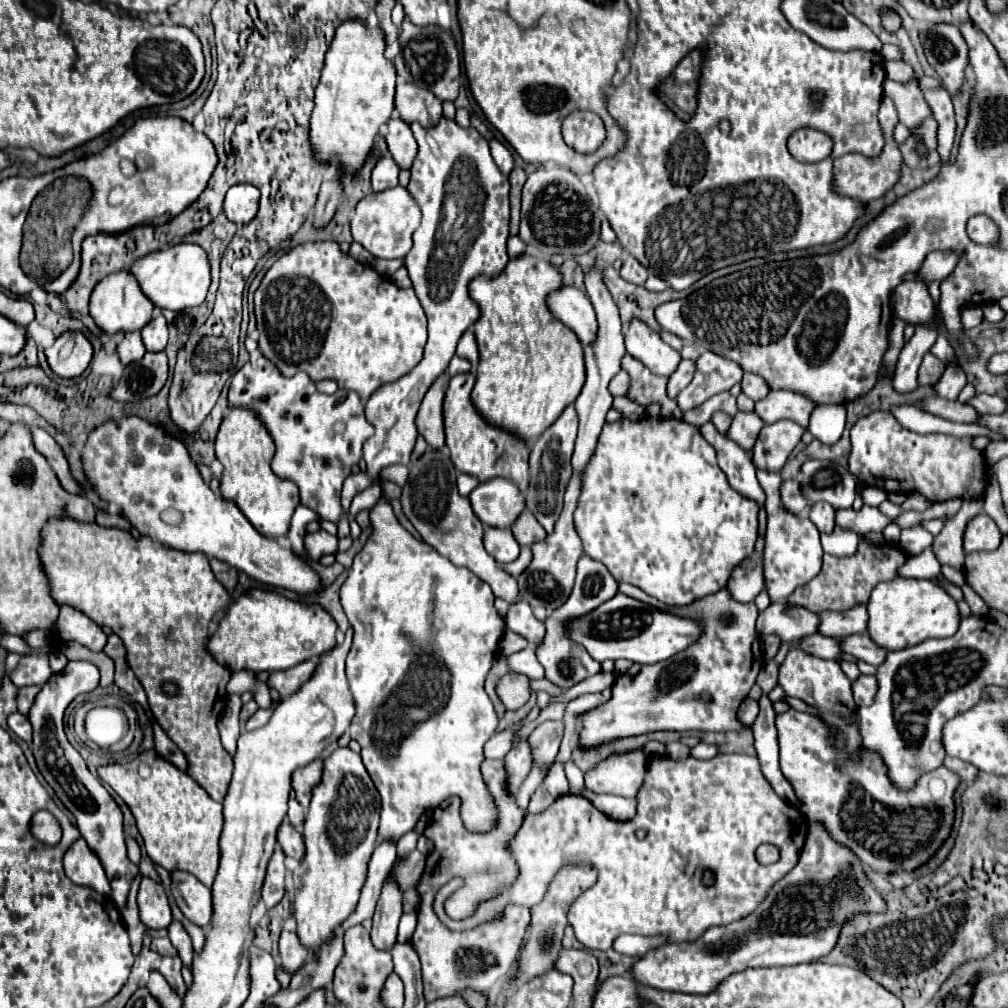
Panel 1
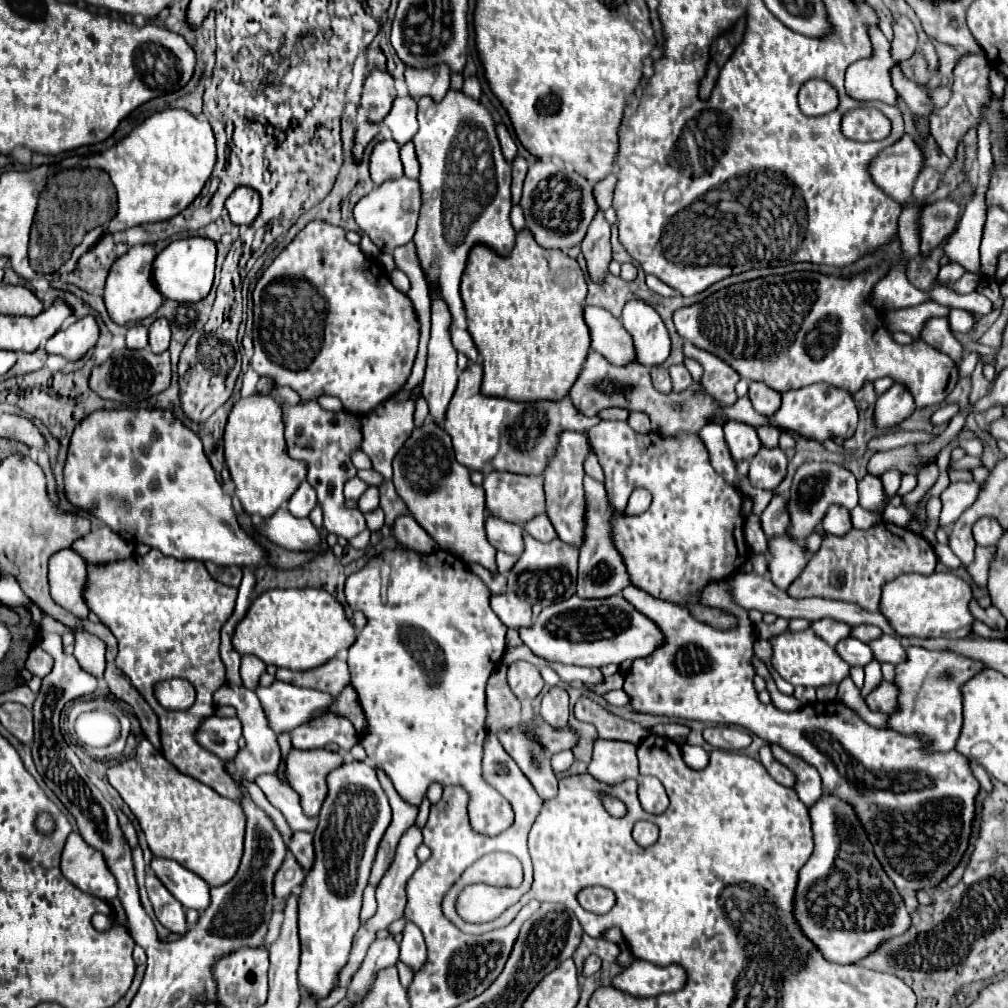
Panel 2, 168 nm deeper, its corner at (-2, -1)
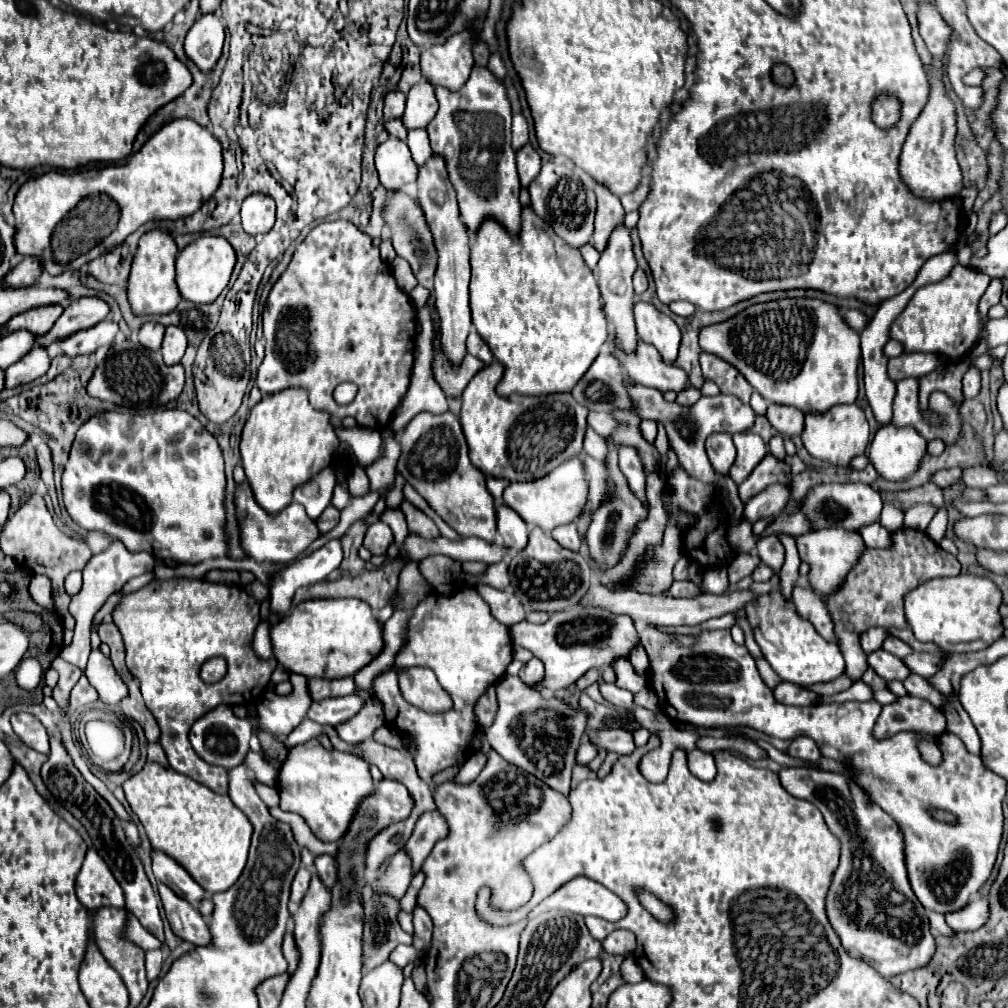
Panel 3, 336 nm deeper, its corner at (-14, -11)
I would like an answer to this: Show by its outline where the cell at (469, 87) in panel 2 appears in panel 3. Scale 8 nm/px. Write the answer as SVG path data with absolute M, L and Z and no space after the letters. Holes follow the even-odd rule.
M494 52L490 56L490 62L488 62L488 68L498 76L498 78L504 78L506 76L506 62L502 60L500 52Z

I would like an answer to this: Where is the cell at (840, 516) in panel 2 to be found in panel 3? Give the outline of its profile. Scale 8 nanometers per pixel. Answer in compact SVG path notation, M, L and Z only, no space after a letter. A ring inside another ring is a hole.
M870 524L858 530L864 538L868 548L890 548L892 546L892 532L886 530L882 524Z

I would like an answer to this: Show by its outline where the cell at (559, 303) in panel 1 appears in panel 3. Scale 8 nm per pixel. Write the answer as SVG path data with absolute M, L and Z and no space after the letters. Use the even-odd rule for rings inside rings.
M610 336L610 344L612 344L612 354L616 354L620 364L624 364L624 370L640 384L656 388L660 392L668 392L668 390L682 392L684 388L690 386L688 374L676 364L664 364L662 356L656 352L654 346L644 344L640 340L634 354L624 354L622 350L616 348L612 336Z

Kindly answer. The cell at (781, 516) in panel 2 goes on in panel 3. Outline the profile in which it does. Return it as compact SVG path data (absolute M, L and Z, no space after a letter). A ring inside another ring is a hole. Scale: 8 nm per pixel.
M764 536L756 542L758 558L762 564L770 566L774 572L778 572L784 564L784 546L778 542L776 536Z

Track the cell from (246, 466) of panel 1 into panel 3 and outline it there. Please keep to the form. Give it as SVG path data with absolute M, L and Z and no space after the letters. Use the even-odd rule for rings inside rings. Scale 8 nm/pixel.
M286 388L264 396L252 408L240 442L246 478L256 502L270 514L282 512L292 502L294 488L326 468L336 458L338 446L340 440L328 412L312 408L304 388Z

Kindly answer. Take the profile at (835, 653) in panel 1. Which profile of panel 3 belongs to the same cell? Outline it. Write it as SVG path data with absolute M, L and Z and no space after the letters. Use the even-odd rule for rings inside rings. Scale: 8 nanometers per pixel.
M884 650L870 654L868 666L872 666L878 672L878 676L882 676L886 682L892 682L892 680L904 682L912 674L910 668L906 668L906 664L900 658L892 656L890 652L884 652Z

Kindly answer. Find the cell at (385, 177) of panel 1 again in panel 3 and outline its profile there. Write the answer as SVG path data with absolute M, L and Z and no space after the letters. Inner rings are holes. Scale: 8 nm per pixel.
M394 136L376 148L376 170L386 190L400 190L416 182L418 176L418 166L412 160L408 144Z

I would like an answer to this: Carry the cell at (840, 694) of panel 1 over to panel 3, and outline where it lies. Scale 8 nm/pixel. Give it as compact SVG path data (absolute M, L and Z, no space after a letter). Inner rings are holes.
M768 592L758 596L758 600L752 600L752 604L748 604L746 608L746 616L754 630L754 640L762 650L762 656L782 680L800 686L812 686L816 682L830 682L844 674L846 664L840 648L826 642L808 620L800 618L780 592Z

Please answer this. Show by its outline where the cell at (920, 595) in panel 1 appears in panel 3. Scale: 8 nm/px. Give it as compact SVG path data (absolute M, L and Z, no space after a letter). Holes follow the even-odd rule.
M958 574L954 578L934 578L914 588L904 598L906 620L916 640L932 642L950 654L976 652L988 648L1004 634L998 608L1002 604L1002 592L996 584L984 576Z

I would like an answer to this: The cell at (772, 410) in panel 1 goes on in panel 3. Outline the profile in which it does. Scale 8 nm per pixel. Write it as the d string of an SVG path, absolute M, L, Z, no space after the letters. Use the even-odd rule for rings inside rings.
M842 404L834 406L832 410L824 414L806 414L806 428L802 432L802 442L806 450L830 464L850 468L850 460L854 456L860 456L866 452L866 446L870 442L870 430L868 430L868 420L864 412L856 404Z

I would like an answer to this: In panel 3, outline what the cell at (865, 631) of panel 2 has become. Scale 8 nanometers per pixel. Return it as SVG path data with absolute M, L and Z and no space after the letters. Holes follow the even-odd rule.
M896 636L886 638L884 650L888 650L890 654L894 654L894 656L898 656L898 658L904 658L904 656L912 654L912 646L908 646L904 640L900 640L900 638L896 638Z

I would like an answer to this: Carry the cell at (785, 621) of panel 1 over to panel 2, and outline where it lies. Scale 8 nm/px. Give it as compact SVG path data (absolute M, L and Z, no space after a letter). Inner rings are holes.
M822 618L810 624L810 628L814 630L814 634L820 634L820 638L824 638L824 642L828 642L830 646L836 646L836 642L848 638L850 634L850 626L832 618Z

